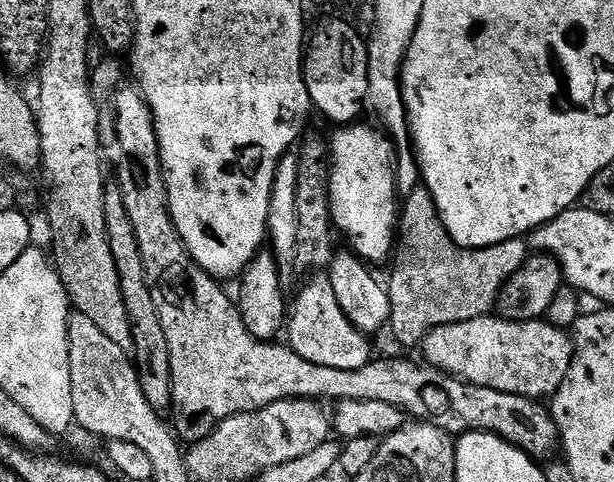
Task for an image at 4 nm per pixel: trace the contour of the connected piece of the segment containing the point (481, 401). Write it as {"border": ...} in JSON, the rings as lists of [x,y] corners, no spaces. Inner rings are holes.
{"border":[[[121,87],[114,96],[118,140],[118,148],[114,151],[116,158],[114,180],[122,190],[122,202],[126,202],[126,214],[130,214],[134,238],[138,238],[138,251],[142,253],[142,266],[146,269],[146,286],[150,286],[150,298],[154,298],[154,306],[158,306],[158,318],[162,318],[162,330],[170,346],[172,375],[170,420],[172,416],[171,423],[174,425],[175,435],[181,441],[204,440],[220,423],[228,418],[234,418],[235,415],[260,411],[279,400],[308,398],[313,395],[311,392],[317,392],[321,397],[316,396],[321,401],[386,402],[403,410],[413,421],[438,426],[438,430],[446,430],[453,438],[465,436],[468,432],[489,432],[510,442],[516,448],[521,448],[537,462],[543,461],[543,456],[552,458],[557,455],[560,448],[560,431],[551,411],[539,400],[531,400],[518,394],[502,394],[502,390],[490,390],[486,386],[474,386],[437,368],[427,367],[420,362],[415,364],[412,360],[376,358],[358,370],[334,370],[334,366],[318,366],[314,362],[306,362],[306,358],[299,356],[287,343],[265,342],[254,338],[254,334],[246,330],[246,322],[242,322],[237,301],[233,297],[231,300],[224,293],[224,288],[220,285],[223,283],[217,277],[210,276],[205,268],[194,262],[194,258],[181,242],[168,209],[168,191],[164,186],[152,111],[141,92],[135,87],[126,87]]]}

